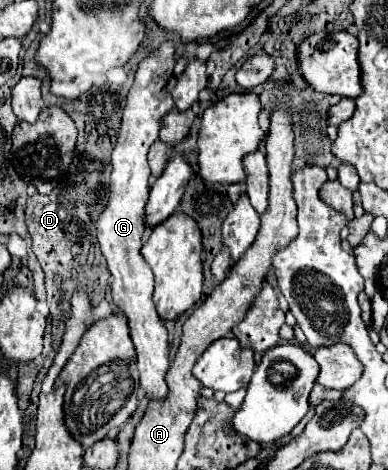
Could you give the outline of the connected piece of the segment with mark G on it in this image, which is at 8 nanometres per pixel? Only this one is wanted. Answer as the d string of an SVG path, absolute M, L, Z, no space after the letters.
M170 42L162 44L158 52L144 58L138 66L136 80L128 92L120 134L112 152L112 174L110 174L110 192L104 210L96 220L96 238L100 244L100 252L108 262L108 270L112 274L112 296L118 304L120 312L126 314L130 336L138 354L138 370L140 370L140 386L144 396L152 402L164 402L168 396L166 374L170 368L170 342L164 320L156 312L152 304L152 288L154 276L148 268L146 260L140 254L144 238L148 234L146 224L146 204L150 194L150 166L146 162L148 148L154 144L160 132L160 120L174 108L170 88L174 88L174 46Z

